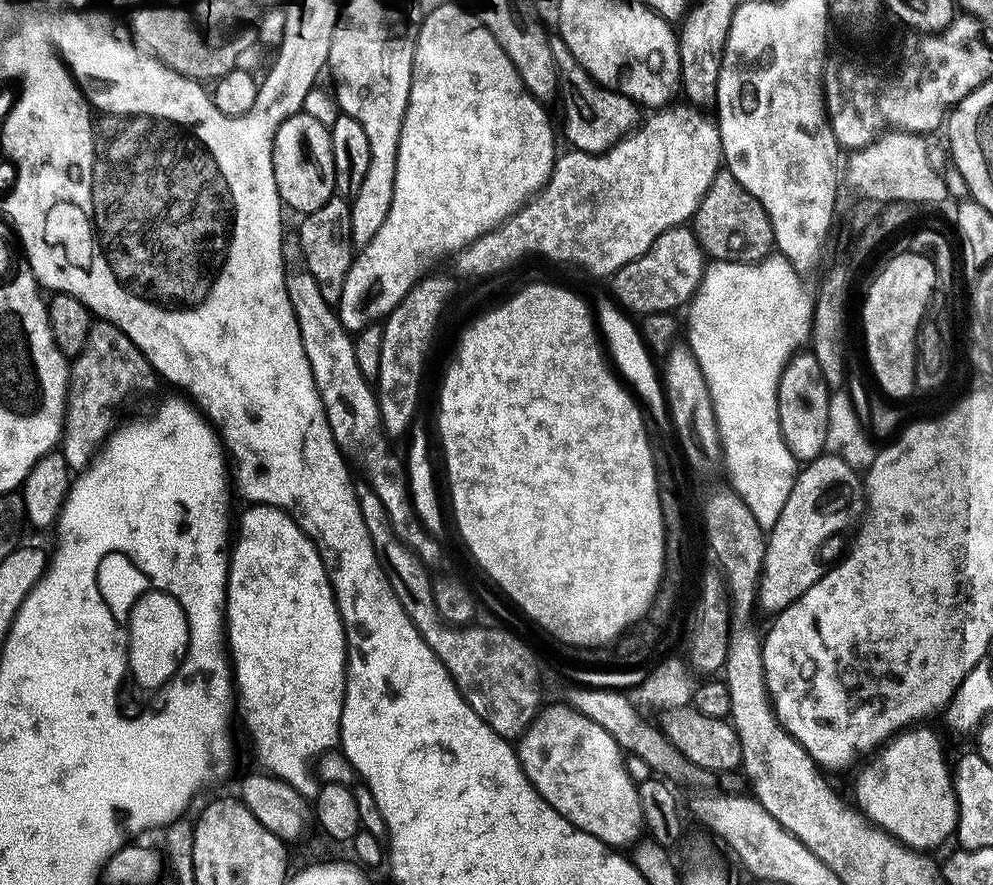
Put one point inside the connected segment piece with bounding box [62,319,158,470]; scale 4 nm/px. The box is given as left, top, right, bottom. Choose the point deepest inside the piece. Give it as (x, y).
(110, 370)

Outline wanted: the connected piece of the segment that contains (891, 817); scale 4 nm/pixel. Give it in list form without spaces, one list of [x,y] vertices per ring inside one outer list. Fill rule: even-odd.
[[[912,728],[901,736],[893,735],[884,749],[865,766],[856,780],[856,800],[859,811],[876,827],[895,836],[901,843],[917,850],[932,850],[956,831],[956,789],[950,764],[944,761],[944,748],[928,728]]]

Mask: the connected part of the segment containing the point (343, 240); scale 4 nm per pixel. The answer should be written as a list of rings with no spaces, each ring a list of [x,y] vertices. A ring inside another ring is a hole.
[[[333,194],[326,202],[326,206],[318,206],[318,210],[307,213],[304,220],[298,224],[302,250],[306,254],[306,266],[310,266],[310,274],[314,274],[314,282],[318,282],[318,290],[322,292],[322,298],[330,305],[339,305],[342,298],[342,290],[346,282],[346,274],[352,265],[352,243],[350,232],[350,214],[352,213],[351,203],[345,197]]]

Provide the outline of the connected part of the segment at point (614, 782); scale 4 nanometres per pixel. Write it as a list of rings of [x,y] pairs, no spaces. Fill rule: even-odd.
[[[560,702],[547,708],[548,705],[536,713],[536,719],[518,740],[520,764],[529,782],[535,786],[538,794],[542,794],[545,802],[554,806],[554,810],[558,810],[558,814],[562,814],[562,818],[569,820],[577,830],[598,838],[616,850],[623,849],[623,844],[635,845],[641,839],[640,832],[645,831],[643,806],[637,781],[632,781],[624,765],[626,756],[618,742],[614,742],[614,738],[606,734],[598,722],[590,722],[590,718],[575,712],[567,703]]]

